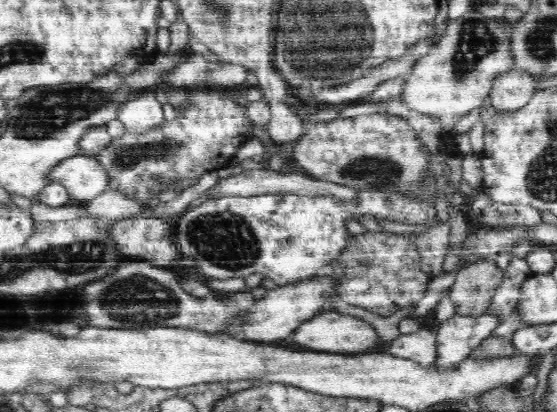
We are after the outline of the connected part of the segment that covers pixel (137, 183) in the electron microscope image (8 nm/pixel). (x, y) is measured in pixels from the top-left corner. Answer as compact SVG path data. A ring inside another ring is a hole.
M205 86L186 89L187 105L177 109L173 120L164 121L146 134L126 133L93 155L107 170L108 188L119 190L125 196L135 196L139 202L148 202L152 192L172 190L176 180L187 178L191 186L196 186L202 174L231 165L236 150L252 135L253 124L246 111L240 110L230 96L224 98L220 94L222 90Z

